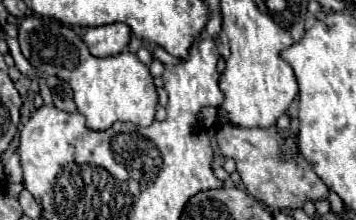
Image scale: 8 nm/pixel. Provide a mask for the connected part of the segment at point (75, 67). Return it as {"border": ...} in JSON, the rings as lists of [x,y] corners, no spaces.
{"border":[[[29,16],[21,22],[19,44],[23,56],[37,70],[47,76],[57,76],[71,86],[77,110],[85,116],[87,128],[107,130],[117,120],[149,126],[155,120],[157,92],[153,76],[149,72],[149,66],[139,62],[139,58],[129,50],[117,56],[97,58],[89,54],[85,42],[69,26],[41,16]]]}

